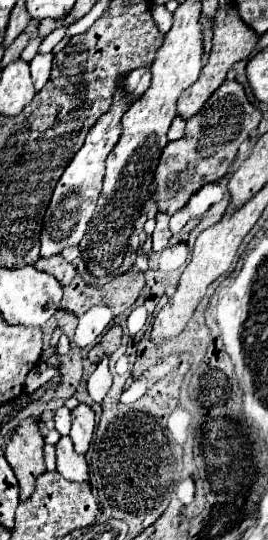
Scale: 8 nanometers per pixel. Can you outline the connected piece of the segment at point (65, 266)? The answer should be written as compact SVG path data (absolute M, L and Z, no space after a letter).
M54 255L54 257L46 257L46 259L40 257L34 263L34 267L38 271L46 271L46 273L54 275L62 285L68 285L76 275L76 267L72 263L68 263L62 255Z

